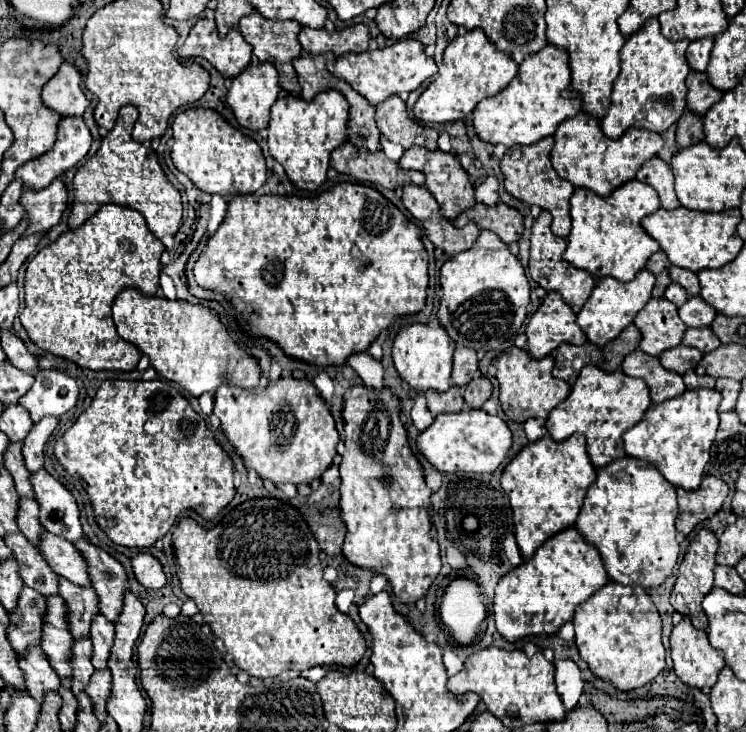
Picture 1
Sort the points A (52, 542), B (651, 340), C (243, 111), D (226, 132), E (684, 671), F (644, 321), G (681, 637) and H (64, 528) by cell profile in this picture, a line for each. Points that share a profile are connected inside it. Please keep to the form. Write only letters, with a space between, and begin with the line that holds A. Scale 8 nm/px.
A
B F
C
D
E G
H

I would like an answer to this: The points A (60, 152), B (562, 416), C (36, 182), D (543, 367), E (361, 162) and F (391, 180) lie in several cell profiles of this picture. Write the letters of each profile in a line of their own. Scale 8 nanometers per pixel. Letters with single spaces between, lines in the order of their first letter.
A C
B
D
E F

